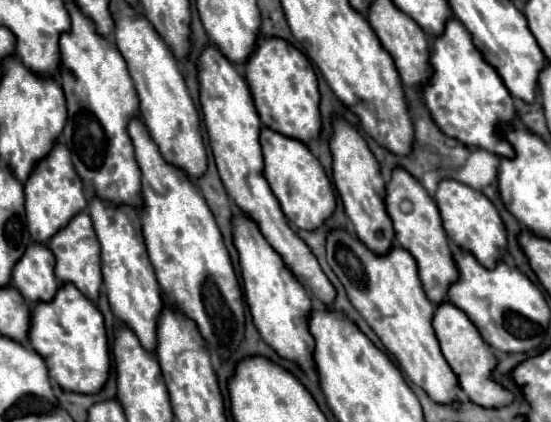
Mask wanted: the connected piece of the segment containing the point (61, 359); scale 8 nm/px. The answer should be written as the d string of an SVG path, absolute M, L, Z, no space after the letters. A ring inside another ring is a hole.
M63 284L51 302L33 308L29 344L45 360L49 376L67 392L97 394L109 378L111 358L103 314L73 284Z

